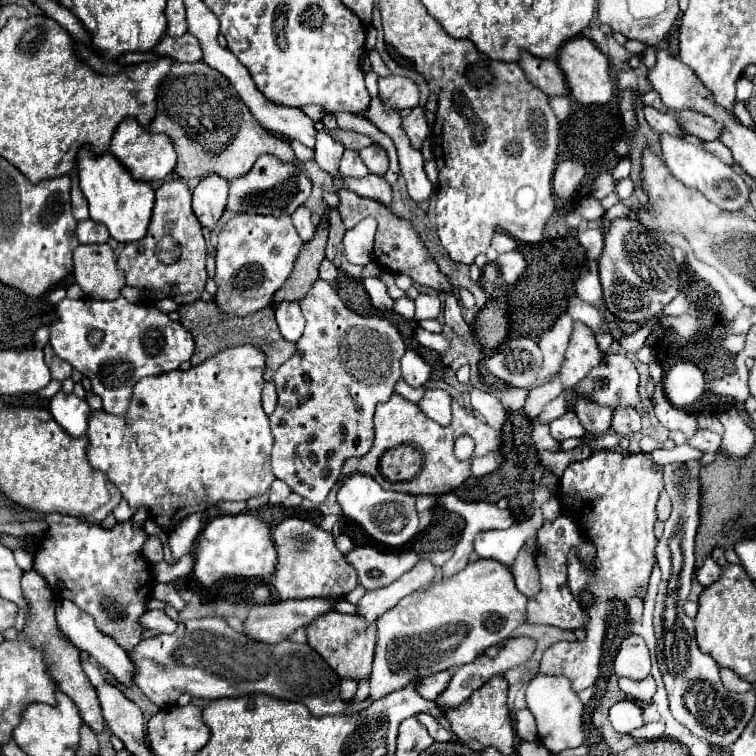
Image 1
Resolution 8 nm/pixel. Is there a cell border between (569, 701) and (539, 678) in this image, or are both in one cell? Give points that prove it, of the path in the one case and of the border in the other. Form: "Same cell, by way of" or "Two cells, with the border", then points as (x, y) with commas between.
Same cell, by way of (555, 693)

